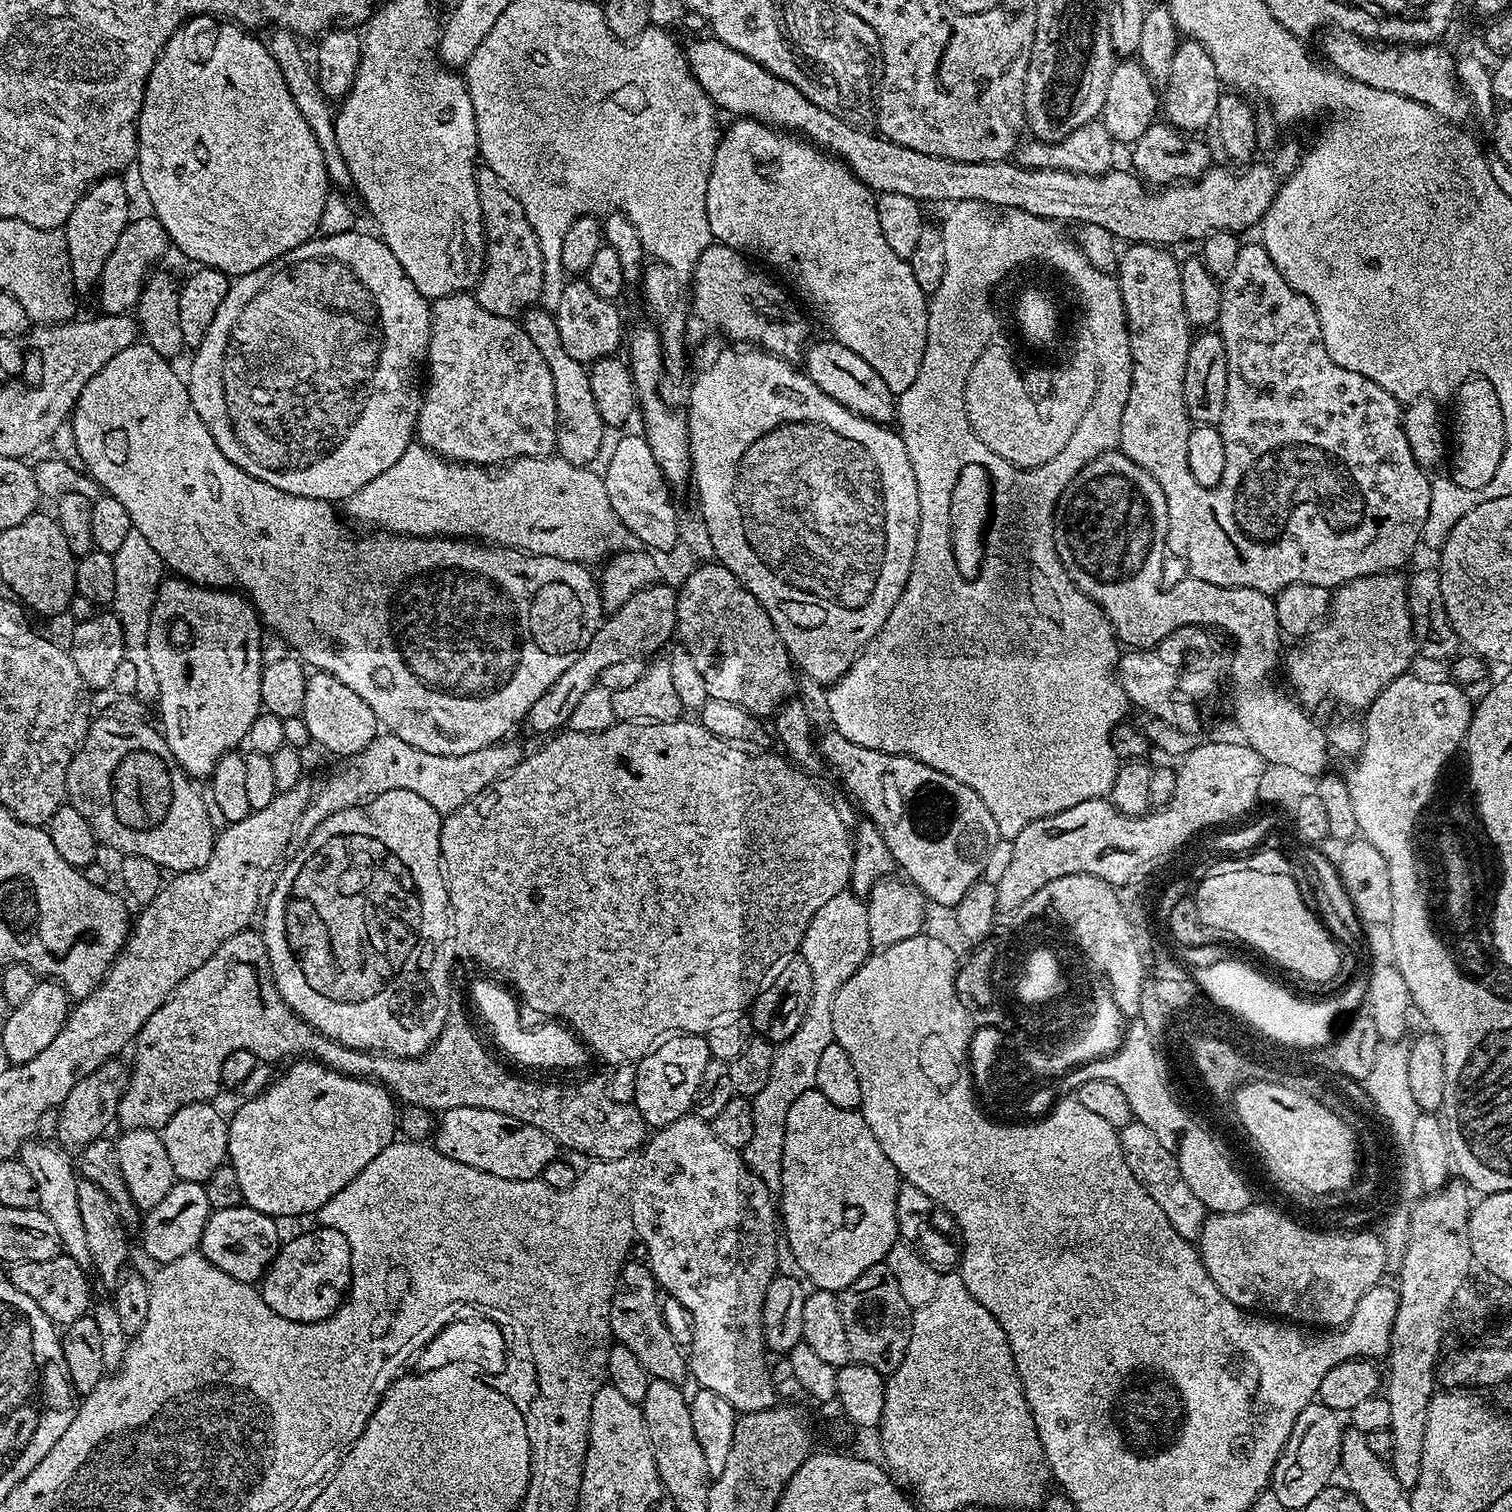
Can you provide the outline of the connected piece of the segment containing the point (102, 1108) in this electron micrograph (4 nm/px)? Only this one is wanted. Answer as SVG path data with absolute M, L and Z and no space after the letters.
M113 1058L107 1064L94 1070L89 1076L84 1076L70 1094L66 1094L63 1104L60 1105L60 1121L56 1131L56 1140L64 1150L79 1150L85 1148L91 1140L101 1139L104 1132L117 1119L116 1111L120 1099L128 1085L129 1069L120 1065L119 1059Z

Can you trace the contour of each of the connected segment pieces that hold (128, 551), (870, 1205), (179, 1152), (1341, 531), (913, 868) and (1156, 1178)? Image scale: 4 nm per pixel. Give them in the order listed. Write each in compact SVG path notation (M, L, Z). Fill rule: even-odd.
M136 528L126 534L122 547L114 555L114 598L110 605L111 611L122 622L124 638L124 655L127 660L134 662L134 671L138 674L139 699L155 701L160 695L158 678L154 678L154 666L150 666L148 653L148 635L150 634L150 614L154 610L156 595L160 584L166 578L166 569L162 558L154 551L154 546L146 542L146 537Z
M816 1087L798 1094L798 1098L794 1098L794 1106L790 1106L790 1114L786 1114L786 1138L782 1151L782 1178L778 1189L778 1212L782 1217L783 1239L790 1246L803 1279L809 1280L813 1289L838 1294L842 1289L849 1288L858 1278L862 1278L862 1274L866 1274L866 1270L887 1261L889 1250L898 1242L896 1199L901 1183L898 1170L894 1170L894 1162L890 1162L890 1158L886 1158L882 1146L878 1146L878 1138L874 1138L874 1130L870 1130L870 1126L866 1126L863 1112L842 1110L840 1106L834 1106L834 1102L829 1102L826 1094L819 1092Z
M212 1102L187 1104L164 1124L160 1137L177 1180L203 1184L210 1174L214 1174L214 1170L218 1170L218 1166L228 1160L228 1120L216 1106Z
M1132 242L1125 248L1128 249L1125 252L1123 249L1118 256L1118 283L1130 334L1132 381L1130 382L1130 399L1126 401L1126 411L1122 414L1122 430L1118 448L1126 454L1126 458L1130 458L1130 462L1146 470L1146 474L1150 474L1150 478L1154 478L1154 482L1162 486L1162 494L1166 494L1167 551L1169 548L1192 571L1189 572L1191 579L1210 582L1214 586L1223 588L1253 588L1267 594L1278 593L1283 588L1289 588L1295 584L1309 584L1318 588L1335 590L1358 578L1382 576L1400 570L1400 567L1415 554L1416 547L1418 549L1421 547L1433 485L1433 481L1428 480L1429 473L1418 466L1410 450L1410 444L1406 442L1401 401L1386 394L1386 390L1382 390L1362 374L1354 374L1354 370L1346 370L1332 361L1326 350L1326 342L1320 329L1316 308L1306 297L1293 291L1282 278L1279 270L1272 264L1270 254L1264 249L1263 243L1245 243L1241 245L1238 252L1237 264L1223 281L1222 306L1219 308L1219 318L1216 323L1227 354L1226 407L1218 427L1229 456L1222 474L1222 482L1218 486L1213 488L1198 486L1198 482L1194 482L1190 474L1190 465L1186 462L1186 438L1190 438L1194 425L1189 420L1188 411L1184 405L1184 371L1190 343L1190 325L1182 306L1180 264L1168 253L1171 251L1164 246Z
M828 730L824 737L819 737L819 752L823 763L832 767L840 775L844 788L864 807L864 816L872 822L880 832L895 860L895 867L903 873L911 883L915 884L924 897L942 907L951 909L970 886L984 875L984 867L990 852L1002 839L998 825L994 822L990 810L982 803L982 798L970 790L970 786L962 786L958 778L950 778L933 768L927 768L922 762L906 756L891 756L885 752L875 752L869 748L850 742L850 738L842 738L835 730Z
M1135 1119L1125 1128L1119 1129L1119 1134L1122 1154L1126 1158L1126 1166L1130 1166L1130 1174L1134 1174L1142 1190L1146 1190L1146 1194L1150 1194L1150 1198L1158 1202L1162 1214L1170 1218L1170 1226L1174 1226L1174 1230L1178 1230L1182 1238L1193 1242L1199 1241L1204 1222L1210 1213L1204 1207L1204 1203L1195 1196L1194 1190L1186 1186L1186 1178L1182 1178L1182 1170L1178 1170L1176 1155L1166 1150L1162 1142L1158 1142L1158 1134L1152 1133L1147 1126L1142 1126L1142 1122Z

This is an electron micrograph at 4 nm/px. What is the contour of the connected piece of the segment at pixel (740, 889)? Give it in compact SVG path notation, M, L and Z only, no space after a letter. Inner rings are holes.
M681 718L681 719L679 719L679 720L675 720L675 721L674 721L674 722L670 722L670 723L669 723L669 724L621 724L621 723L619 723L619 722L617 722L617 723L615 723L615 724L613 724L613 725L612 725L612 727L610 727L610 728L608 728L608 729L606 729L606 730L605 730L605 732L595 732L595 733L593 733L593 734L587 734L587 733L573 733L573 732L568 732L568 733L565 733L565 734L567 734L567 735L566 735L566 736L565 736L565 737L564 737L564 738L562 738L562 737L563 737L563 736L556 736L556 737L553 737L553 738L552 738L552 739L551 739L551 740L553 740L553 741L552 741L552 742L551 742L551 743L550 743L550 744L546 744L546 745L544 745L544 746L543 746L543 747L542 747L542 748L541 748L541 749L540 749L540 750L539 750L539 751L538 751L538 752L534 752L534 753L532 753L532 752L530 752L530 753L529 753L529 754L528 754L528 755L527 755L527 756L526 756L526 757L525 757L525 758L524 758L524 760L522 760L522 761L521 761L521 764L520 764L520 765L519 765L519 766L517 766L517 768L515 768L515 769L514 769L514 771L513 771L513 772L508 772L508 773L506 773L506 774L505 774L505 776L504 776L504 777L503 777L503 778L502 778L502 779L501 779L501 780L497 780L497 781L496 781L496 783L495 783L495 784L493 784L493 785L492 785L492 787L490 787L490 788L487 788L487 790L485 790L485 791L484 791L484 792L483 792L483 793L482 793L482 794L478 794L478 795L477 795L477 796L475 796L475 797L474 797L474 798L470 798L470 802L466 802L466 803L465 803L465 804L464 804L464 805L462 805L462 806L461 806L461 807L460 807L460 808L459 808L459 809L458 809L458 810L454 810L454 811L453 811L453 812L449 812L449 813L447 813L447 815L445 815L445 816L444 816L444 817L443 817L443 820L442 820L442 823L441 823L441 826L440 826L440 862L441 862L441 865L442 865L442 867L443 867L443 870L444 870L444 884L445 884L445 886L447 886L447 887L448 887L448 906L449 906L449 909L450 909L450 928L451 928L451 931L452 931L452 932L453 932L453 933L454 933L454 940L455 940L455 936L456 936L456 940L457 940L457 942L458 942L458 943L460 943L460 944L461 944L461 946L462 946L462 947L464 947L464 952L465 952L465 954L466 954L466 955L468 955L468 956L469 956L469 958L470 958L470 959L472 959L472 960L473 960L473 962L474 962L474 963L476 963L476 964L481 964L481 966L482 966L482 967L484 967L484 968L485 968L485 970L486 970L486 971L488 971L488 972L485 972L485 973L488 973L488 974L491 974L491 975L492 975L492 976L493 976L493 977L496 977L496 978L499 978L499 979L500 979L500 980L501 980L501 981L504 981L504 982L507 982L507 983L508 983L508 984L509 984L509 985L510 985L510 988L511 988L511 991L512 991L512 992L513 992L513 993L515 993L515 995L516 995L516 996L517 996L517 997L519 997L519 999L520 999L520 1000L521 1000L521 1001L523 1001L523 1003L524 1003L524 1004L525 1004L525 1002L526 1002L526 1003L528 1003L528 1004L529 1004L529 1006L530 1006L530 1007L532 1007L532 1008L533 1008L533 1010L534 1010L534 1011L536 1011L536 1012L541 1012L541 1014L542 1014L542 1015L544 1015L544 1016L546 1016L546 1017L544 1017L544 1018L551 1018L551 1019L552 1019L552 1020L553 1020L553 1021L556 1021L556 1022L563 1022L563 1023L564 1023L564 1024L565 1024L565 1025L567 1025L567 1027L568 1027L568 1028L569 1028L569 1029L571 1029L571 1031L572 1031L572 1032L574 1032L574 1033L575 1033L575 1034L576 1034L576 1036L577 1036L577 1037L579 1037L579 1039L580 1039L580 1040L581 1040L581 1041L583 1041L583 1043L584 1043L584 1044L585 1044L585 1045L587 1045L587 1047L588 1047L588 1048L589 1048L589 1049L590 1049L590 1052L591 1052L591 1055L592 1055L592 1056L593 1056L593 1057L594 1057L594 1055L596 1055L596 1056L597 1056L597 1058L598 1058L598 1059L600 1059L600 1060L605 1060L605 1062L606 1062L606 1063L608 1063L608 1066L615 1066L615 1065L617 1065L617 1064L635 1064L635 1063L636 1063L636 1061L637 1061L637 1060L640 1060L640 1059L641 1059L641 1058L642 1058L642 1057L643 1057L643 1056L645 1056L645 1055L646 1055L646 1053L647 1053L647 1052L651 1052L651 1051L652 1051L652 1049L653 1049L653 1048L655 1048L655 1047L656 1047L656 1045L657 1045L657 1043L658 1043L658 1041L659 1041L659 1040L660 1040L660 1039L661 1039L661 1038L664 1038L664 1037L667 1037L667 1036L668 1036L668 1035L669 1035L669 1034L704 1034L704 1033L707 1033L707 1031L708 1031L708 1029L709 1029L709 1028L711 1028L711 1027L712 1027L712 1025L713 1025L713 1024L715 1024L715 1023L717 1023L717 1021L719 1021L719 1020L720 1020L720 1019L721 1019L721 1018L728 1018L728 1017L731 1017L731 1016L732 1016L732 1015L733 1015L733 1014L740 1014L740 1013L743 1013L743 1012L740 1012L740 1011L742 1011L742 1010L743 1010L743 1008L744 1008L744 1011L745 1011L745 1010L748 1010L748 1009L751 1009L751 1006L752 1006L752 1003L753 1003L753 1002L755 1002L755 1001L756 1001L756 999L757 999L757 998L759 998L759 996L760 996L760 994L761 994L761 993L762 993L762 992L764 992L764 991L766 991L766 989L767 989L767 988L769 988L769 987L770 987L770 986L774 986L774 978L778 978L778 974L782 974L782 970L786 970L786 966L787 966L787 965L788 965L788 963L790 963L790 961L792 961L792 959L794 959L794 957L795 957L795 956L796 956L796 955L797 955L797 953L799 953L799 950L800 950L800 943L801 943L801 942L802 942L802 941L804 941L804 935L805 935L805 934L806 934L806 926L810 926L810 918L814 918L814 914L818 914L818 910L819 910L819 909L820 909L820 908L821 908L821 907L822 907L822 906L826 906L826 902L830 902L830 898L834 898L834 894L838 894L838 893L839 893L839 892L842 892L842 891L845 891L845 889L847 889L847 888L848 888L848 887L849 887L849 880L850 880L850 878L851 878L851 870L852 870L852 857L853 857L853 833L852 833L852 832L851 832L851 831L850 831L850 828L849 828L849 830L848 830L848 824L847 824L847 822L846 822L846 821L844 821L844 816L843 816L843 814L842 814L842 813L840 813L840 812L839 812L839 810L838 810L838 809L836 809L836 808L835 808L835 806L834 806L834 805L832 805L832 800L831 800L831 798L830 798L830 797L828 797L828 796L827 796L827 794L826 794L826 793L824 793L824 792L823 792L823 790L822 790L822 789L820 789L820 788L819 788L819 786L818 786L818 785L816 785L816 784L815 784L815 782L814 782L814 781L812 781L812 780L815 780L815 779L813 779L813 777L812 777L812 776L811 776L811 775L809 775L809 773L807 773L807 772L805 772L805 771L804 771L804 770L803 770L803 769L802 769L802 768L800 768L800 767L797 767L797 766L796 766L796 765L794 765L794 764L791 764L791 763L789 763L789 762L788 762L788 760L787 760L787 759L785 759L785 757L784 757L784 756L783 756L783 755L780 755L780 754L777 754L777 755L778 755L778 756L756 756L756 757L752 757L752 756L747 756L747 754L746 754L746 753L744 753L744 752L747 752L747 751L745 751L745 749L744 749L744 748L743 748L743 747L740 747L740 746L737 746L737 745L735 745L735 744L733 744L733 743L731 743L731 742L729 742L729 741L727 741L727 740L720 740L720 739L718 739L718 738L717 738L717 737L716 737L716 736L715 736L715 735L714 735L714 734L710 734L710 730L706 730L706 729L705 729L705 728L703 728L703 727L702 727L702 726L701 726L701 725L700 725L700 724L699 724L699 722L693 722L693 721L692 721L692 724L691 724L691 722L690 722L690 721L688 721L688 718Z

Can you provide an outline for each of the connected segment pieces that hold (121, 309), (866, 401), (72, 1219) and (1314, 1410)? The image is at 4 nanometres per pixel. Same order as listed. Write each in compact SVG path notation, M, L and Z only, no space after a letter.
M145 214L141 220L133 219L126 226L126 230L122 230L122 238L118 238L118 243L114 246L114 250L110 250L110 258L106 258L106 266L100 275L98 285L98 293L100 292L100 309L99 311L105 316L123 316L131 313L135 309L138 298L144 289L144 281L148 279L154 266L164 256L164 251L169 251L170 241L166 230L156 221L155 216Z
M835 342L827 343L816 344L813 348L811 345L807 349L802 360L807 376L815 382L818 390L822 390L822 394L834 398L834 402L856 416L872 420L875 424L891 425L896 414L897 397L893 396L886 382L882 382L874 368L864 358L858 358L854 350L846 350L846 346Z
M36 1138L22 1145L18 1153L22 1166L26 1166L26 1170L30 1170L34 1183L38 1186L40 1211L46 1214L46 1218L50 1218L50 1222L54 1222L54 1227L58 1230L63 1255L74 1258L74 1262L78 1262L78 1266L88 1270L92 1267L92 1259L90 1258L90 1245L86 1242L82 1213L78 1207L78 1168L73 1157L71 1160L68 1156L71 1155L67 1151Z
M1319 1402L1306 1405L1302 1414L1298 1414L1298 1422L1294 1422L1294 1430L1290 1430L1290 1438L1274 1466L1270 1481L1270 1490L1282 1506L1289 1510L1303 1510L1316 1495L1322 1494L1322 1490L1333 1483L1332 1475L1335 1477L1340 1467L1343 1438L1340 1420L1337 1412Z

